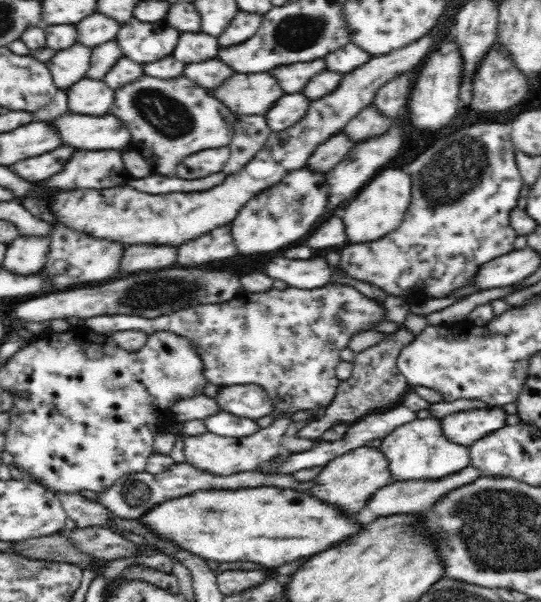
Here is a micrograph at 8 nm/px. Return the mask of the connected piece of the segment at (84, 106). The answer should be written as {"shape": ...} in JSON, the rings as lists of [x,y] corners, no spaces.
{"shape":[[[82,78],[68,88],[68,110],[75,114],[105,115],[113,106],[114,90],[103,79]]]}

